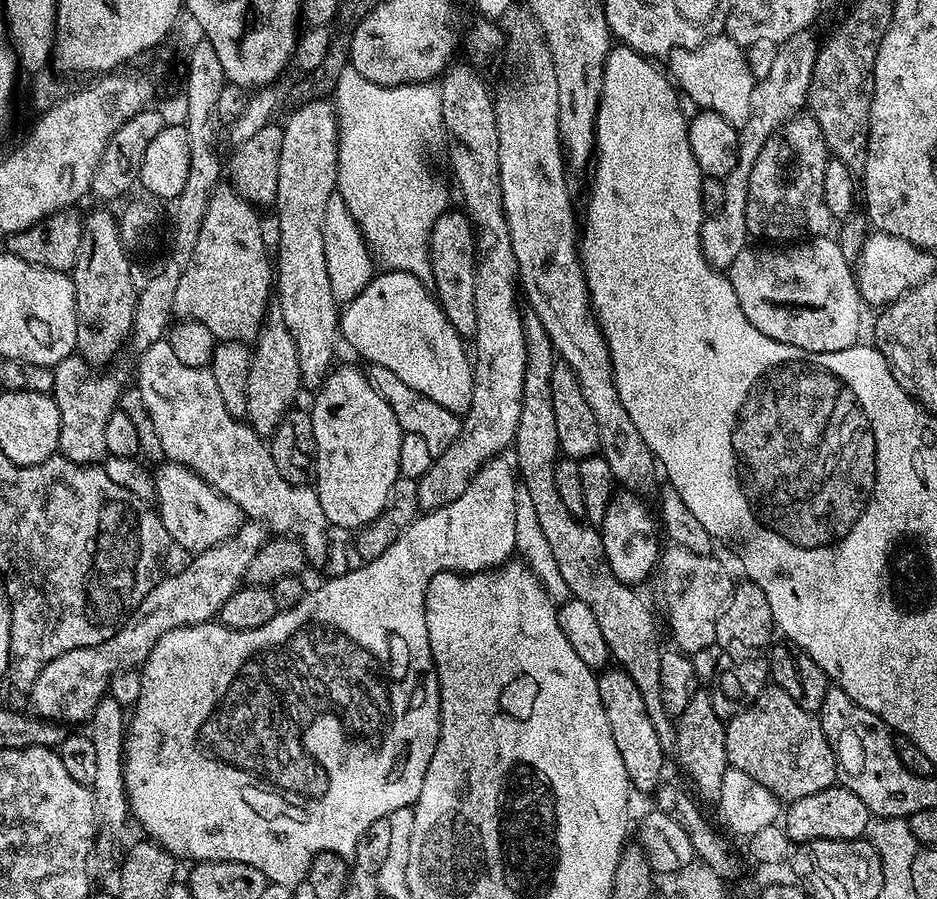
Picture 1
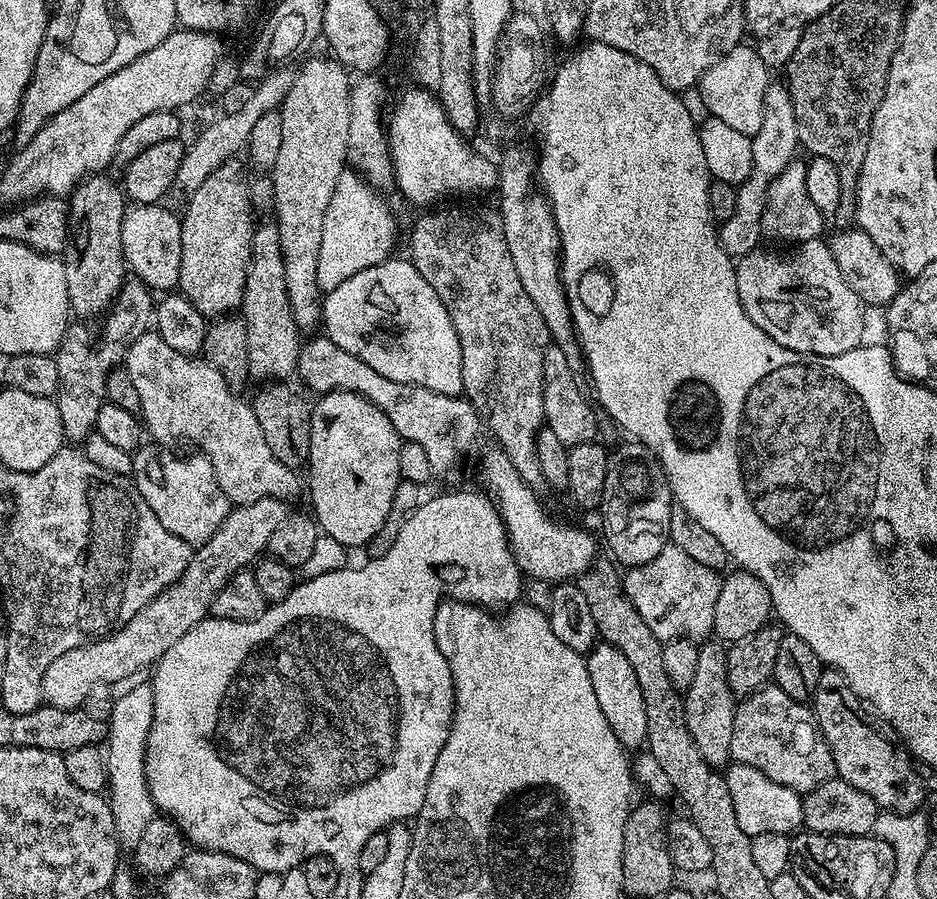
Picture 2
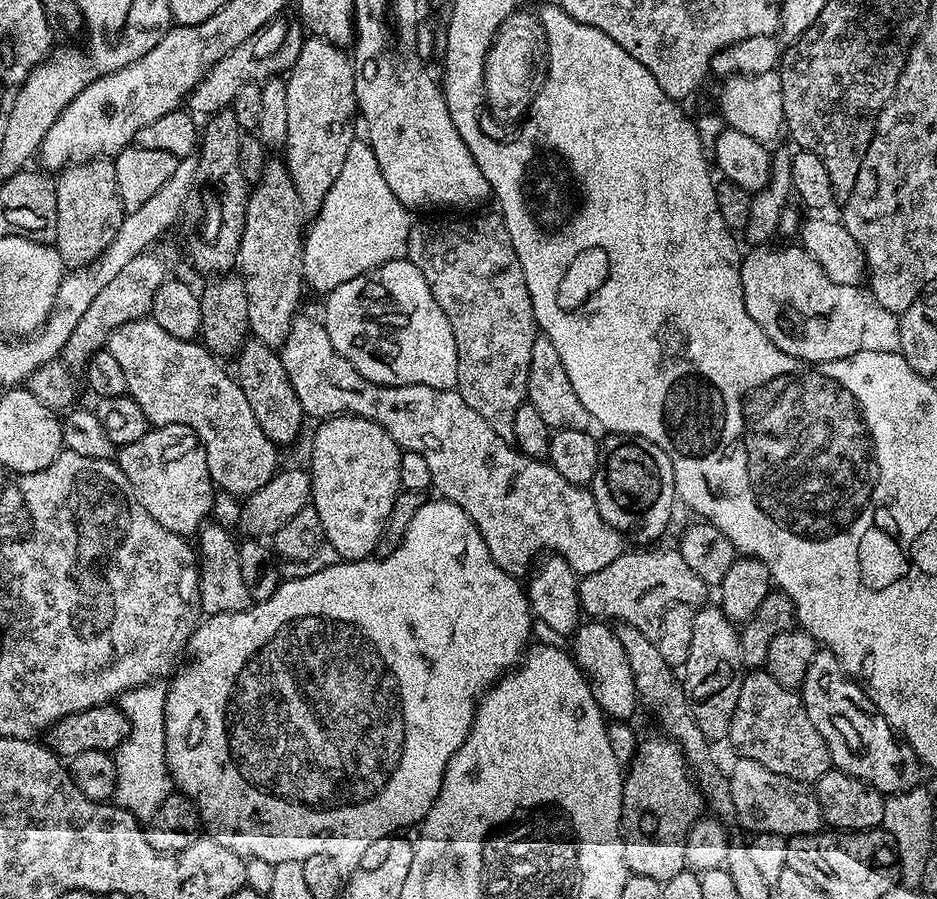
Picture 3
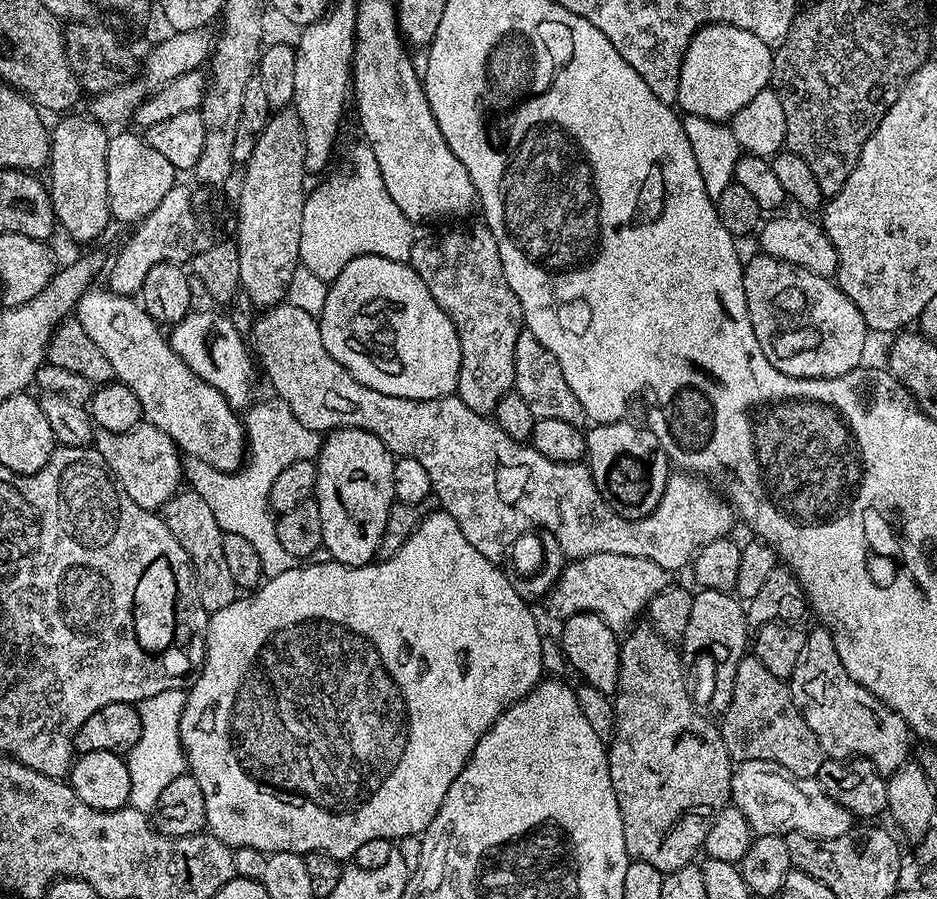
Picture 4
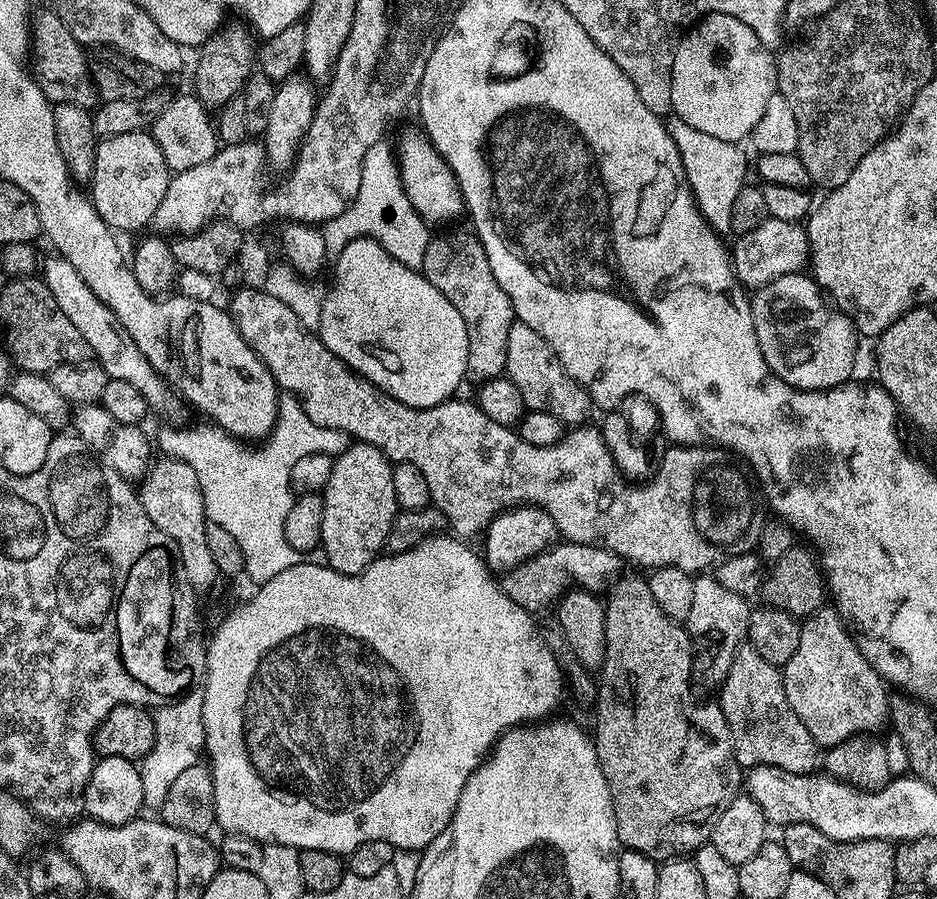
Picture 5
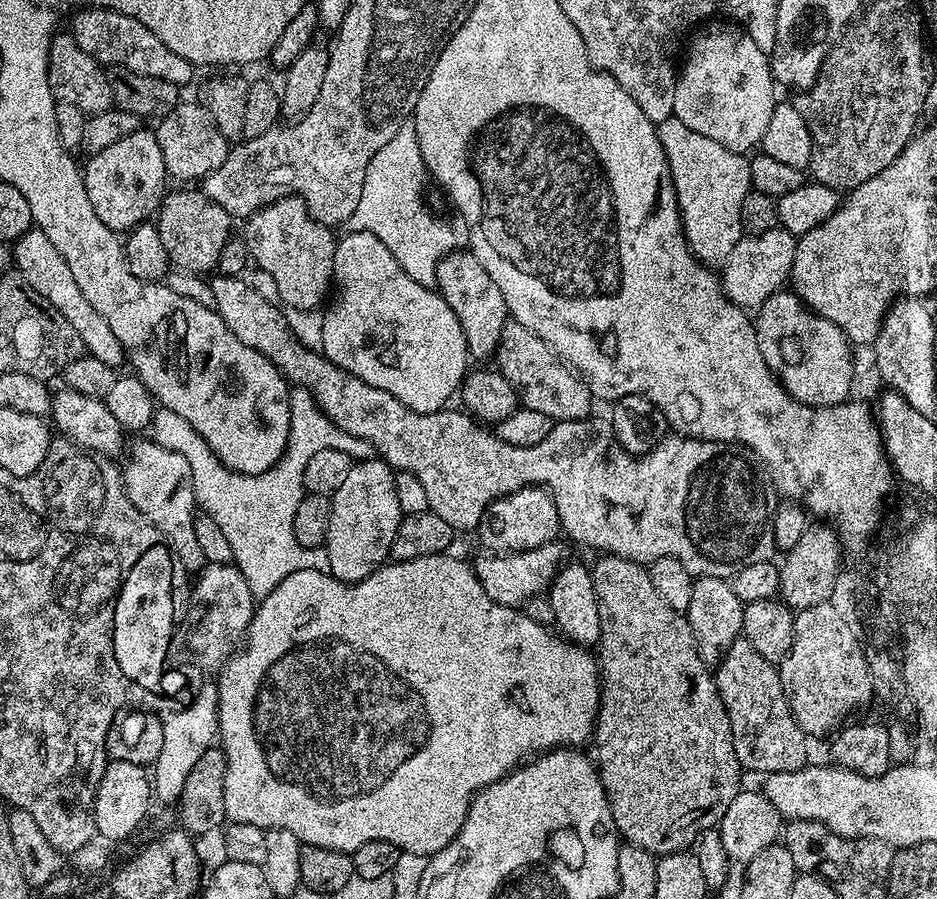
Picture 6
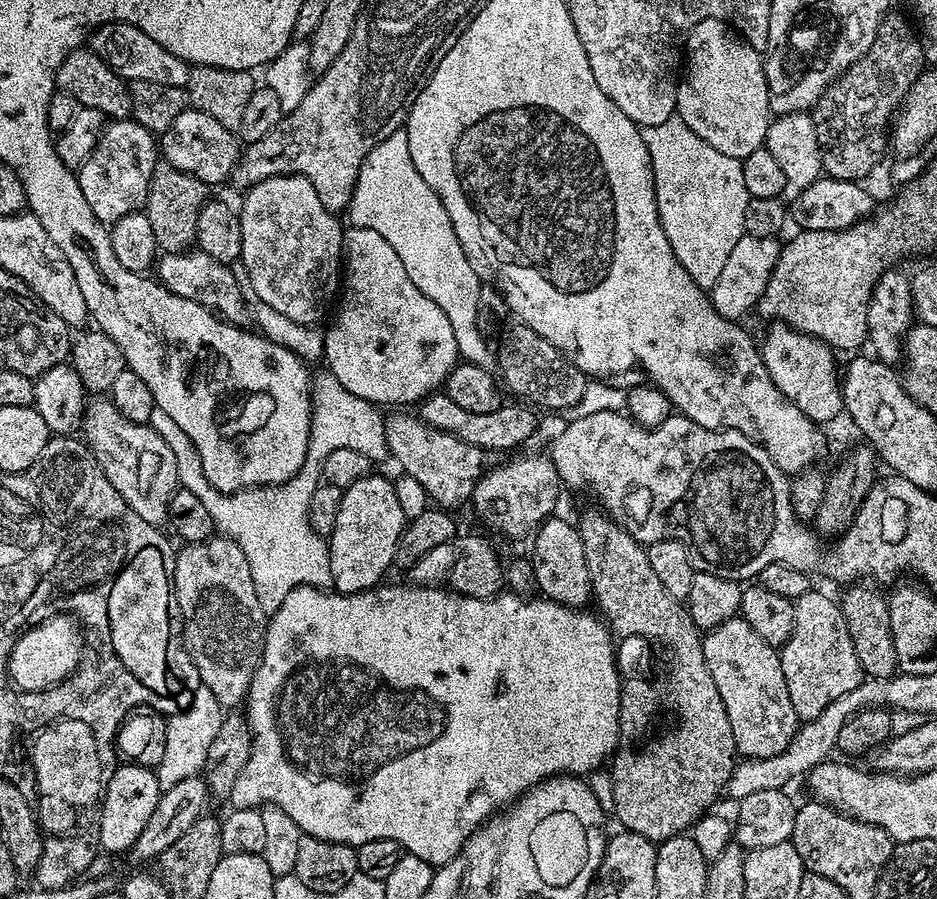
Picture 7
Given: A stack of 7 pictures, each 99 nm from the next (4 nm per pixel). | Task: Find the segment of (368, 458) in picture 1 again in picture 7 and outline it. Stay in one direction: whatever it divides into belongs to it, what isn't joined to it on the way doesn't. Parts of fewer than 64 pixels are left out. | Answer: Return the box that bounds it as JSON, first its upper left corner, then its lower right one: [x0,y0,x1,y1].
[327,475,406,594]

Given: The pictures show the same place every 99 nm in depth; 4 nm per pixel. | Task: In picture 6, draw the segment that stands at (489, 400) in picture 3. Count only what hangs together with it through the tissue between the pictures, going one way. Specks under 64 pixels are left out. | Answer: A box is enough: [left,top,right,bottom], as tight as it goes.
[436,250,510,361]

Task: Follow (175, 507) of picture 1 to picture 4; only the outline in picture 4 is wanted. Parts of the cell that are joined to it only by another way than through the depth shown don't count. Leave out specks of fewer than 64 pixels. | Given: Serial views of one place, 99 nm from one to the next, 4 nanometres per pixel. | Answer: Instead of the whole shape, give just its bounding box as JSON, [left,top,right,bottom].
[94,422,184,513]

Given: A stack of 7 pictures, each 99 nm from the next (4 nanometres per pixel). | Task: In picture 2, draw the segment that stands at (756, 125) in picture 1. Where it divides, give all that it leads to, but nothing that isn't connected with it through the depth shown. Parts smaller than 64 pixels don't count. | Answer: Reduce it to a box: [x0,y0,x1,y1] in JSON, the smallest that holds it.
[718,83,800,258]

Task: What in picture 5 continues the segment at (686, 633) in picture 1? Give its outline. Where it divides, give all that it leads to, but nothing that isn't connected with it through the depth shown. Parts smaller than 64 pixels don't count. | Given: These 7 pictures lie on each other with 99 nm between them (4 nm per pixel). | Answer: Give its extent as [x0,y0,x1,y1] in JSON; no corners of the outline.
[502,542,621,614]

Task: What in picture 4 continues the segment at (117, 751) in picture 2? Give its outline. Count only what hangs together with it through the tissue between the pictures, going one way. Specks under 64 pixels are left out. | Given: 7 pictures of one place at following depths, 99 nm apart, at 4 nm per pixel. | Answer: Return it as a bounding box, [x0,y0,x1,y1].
[126,690,187,814]

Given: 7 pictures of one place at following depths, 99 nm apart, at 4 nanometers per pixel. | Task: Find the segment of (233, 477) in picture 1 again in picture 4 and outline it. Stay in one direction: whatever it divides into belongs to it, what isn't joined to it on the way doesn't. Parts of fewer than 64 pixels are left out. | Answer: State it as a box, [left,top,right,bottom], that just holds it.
[75,290,246,472]

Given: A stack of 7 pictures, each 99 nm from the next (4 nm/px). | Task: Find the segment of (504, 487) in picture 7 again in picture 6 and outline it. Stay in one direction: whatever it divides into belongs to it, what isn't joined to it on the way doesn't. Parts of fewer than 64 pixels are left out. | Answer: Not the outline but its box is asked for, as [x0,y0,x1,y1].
[478,486,562,554]

